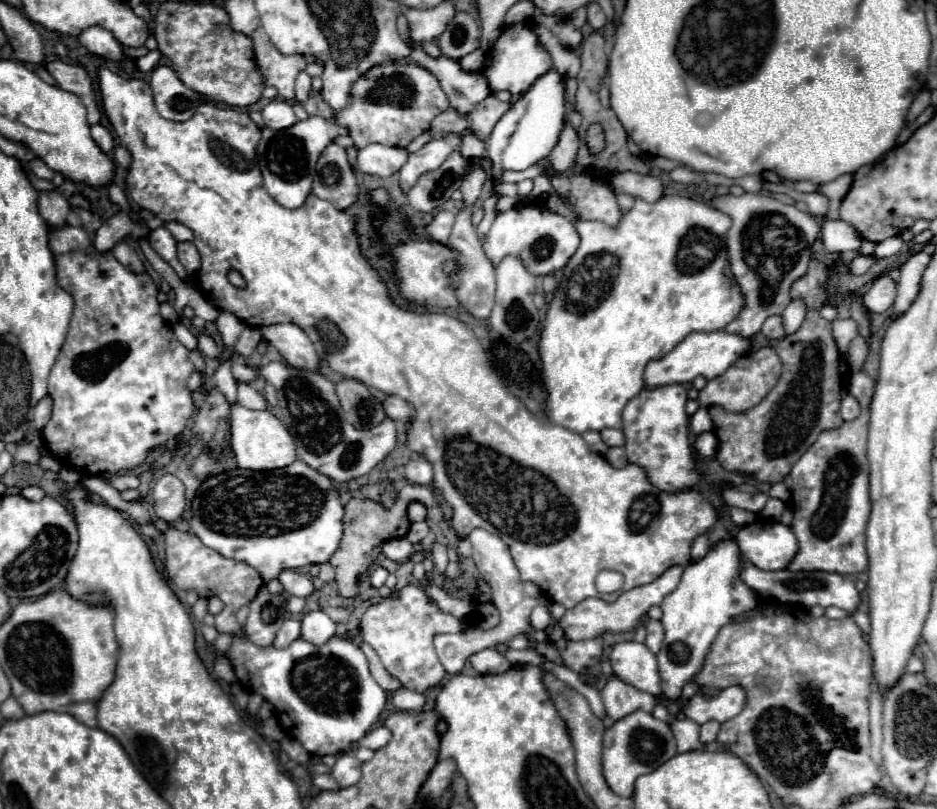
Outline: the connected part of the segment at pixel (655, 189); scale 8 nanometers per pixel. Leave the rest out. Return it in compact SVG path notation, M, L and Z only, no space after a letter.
M616 173L610 177L614 193L626 193L632 197L640 197L648 203L656 203L664 195L664 183L654 175L640 173Z

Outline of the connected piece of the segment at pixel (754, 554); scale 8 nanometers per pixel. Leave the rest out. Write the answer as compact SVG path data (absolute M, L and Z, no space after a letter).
M754 521L736 537L742 557L766 571L786 569L798 553L798 539L780 521Z

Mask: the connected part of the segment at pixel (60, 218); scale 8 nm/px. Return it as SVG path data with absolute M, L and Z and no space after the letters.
M40 191L38 197L38 211L42 219L52 227L66 225L66 215L70 211L68 201L56 191Z

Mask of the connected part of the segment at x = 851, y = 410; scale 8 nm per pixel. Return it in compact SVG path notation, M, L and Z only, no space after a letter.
M846 395L846 397L842 399L842 407L840 407L842 419L844 419L844 421L852 421L854 417L858 417L858 413L860 413L858 401L856 401L852 395Z

